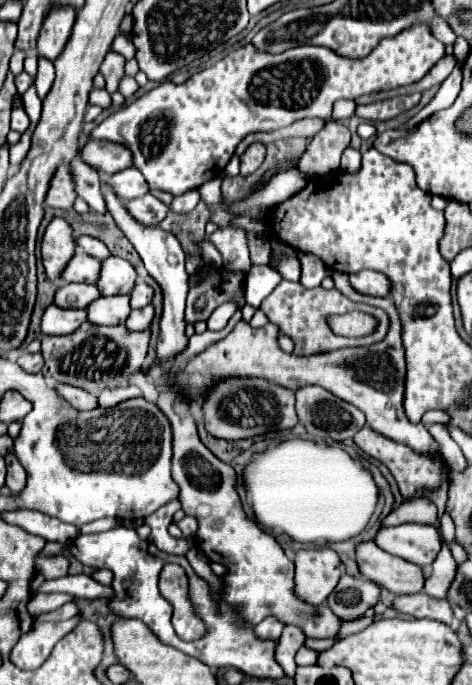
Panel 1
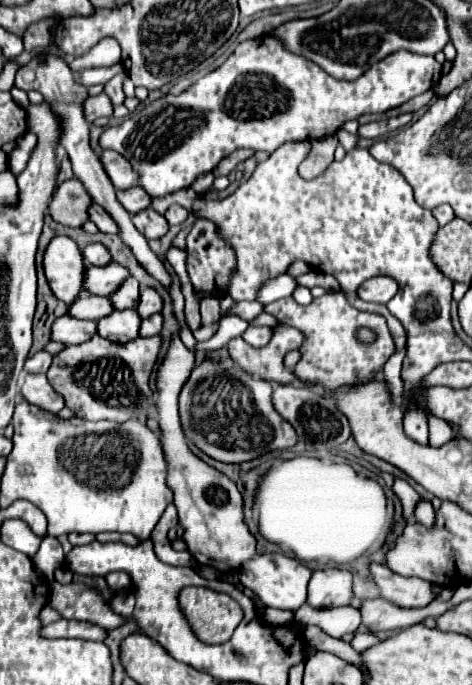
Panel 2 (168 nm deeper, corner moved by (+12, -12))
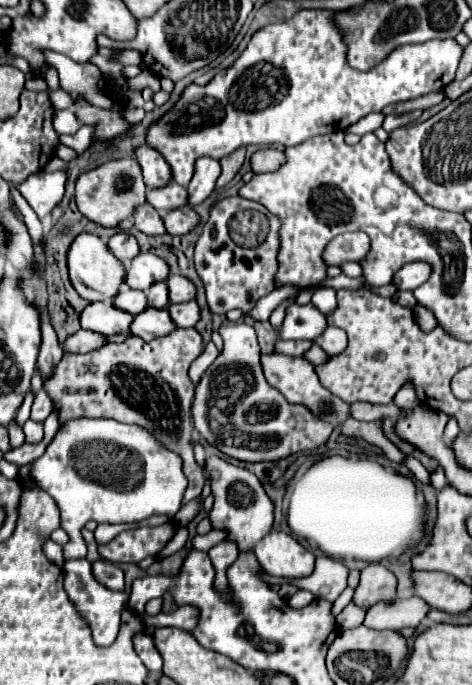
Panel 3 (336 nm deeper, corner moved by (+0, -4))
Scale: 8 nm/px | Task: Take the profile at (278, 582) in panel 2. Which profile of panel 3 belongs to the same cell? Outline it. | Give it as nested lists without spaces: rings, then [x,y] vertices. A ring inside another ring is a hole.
[[[282,530],[268,532],[254,548],[258,562],[270,576],[308,576],[314,568],[314,554]]]

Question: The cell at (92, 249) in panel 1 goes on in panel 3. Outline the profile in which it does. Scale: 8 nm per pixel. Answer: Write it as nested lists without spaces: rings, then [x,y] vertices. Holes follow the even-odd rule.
[[[118,232],[118,234],[114,234],[114,236],[110,238],[110,242],[108,242],[108,248],[110,248],[110,252],[112,252],[118,260],[122,260],[124,264],[128,264],[128,262],[130,262],[132,258],[136,258],[138,252],[140,252],[140,246],[138,246],[136,238],[134,238],[132,234],[128,234],[128,232]]]

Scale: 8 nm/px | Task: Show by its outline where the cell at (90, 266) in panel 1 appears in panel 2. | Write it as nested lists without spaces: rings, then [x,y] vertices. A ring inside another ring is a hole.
[[[106,264],[106,266],[86,266],[84,270],[84,282],[82,288],[88,294],[96,296],[108,296],[112,290],[116,290],[122,280],[128,278],[128,270],[120,268],[118,264]]]

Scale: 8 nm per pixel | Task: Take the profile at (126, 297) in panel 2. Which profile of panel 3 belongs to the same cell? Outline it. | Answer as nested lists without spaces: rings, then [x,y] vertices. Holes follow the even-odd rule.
[[[166,282],[152,284],[148,292],[148,302],[152,308],[166,308],[168,306],[168,284]]]

